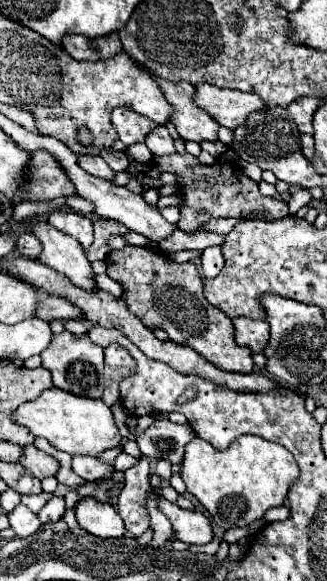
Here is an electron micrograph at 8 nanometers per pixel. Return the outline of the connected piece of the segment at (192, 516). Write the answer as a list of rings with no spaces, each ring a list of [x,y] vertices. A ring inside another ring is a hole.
[[[163,497],[157,499],[157,507],[171,521],[175,539],[187,545],[205,545],[213,539],[211,523],[201,511],[181,509],[177,503],[171,503]]]

